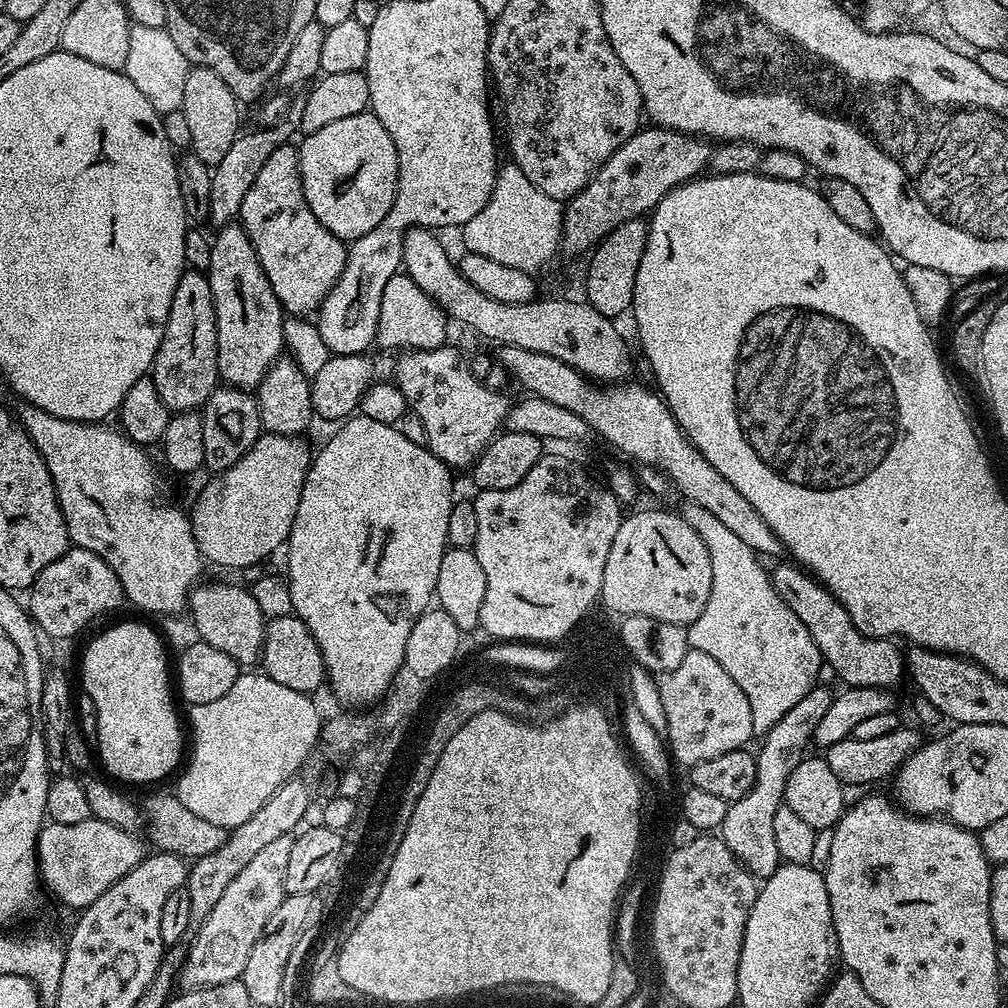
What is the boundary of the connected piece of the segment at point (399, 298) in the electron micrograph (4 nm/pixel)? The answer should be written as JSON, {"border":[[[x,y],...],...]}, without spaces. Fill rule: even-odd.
{"border":[[[407,273],[393,275],[382,292],[381,309],[378,312],[378,330],[375,343],[379,348],[400,348],[399,350],[436,349],[445,345],[446,313],[437,306]]]}

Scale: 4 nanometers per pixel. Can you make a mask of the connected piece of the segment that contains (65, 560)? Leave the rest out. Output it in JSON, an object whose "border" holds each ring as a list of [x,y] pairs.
{"border":[[[75,546],[69,547],[62,558],[50,562],[50,566],[46,566],[42,574],[38,574],[27,596],[26,608],[33,625],[52,637],[53,641],[76,638],[91,620],[114,611],[126,600],[122,582],[118,574],[110,570],[108,563],[98,558],[98,554]]]}

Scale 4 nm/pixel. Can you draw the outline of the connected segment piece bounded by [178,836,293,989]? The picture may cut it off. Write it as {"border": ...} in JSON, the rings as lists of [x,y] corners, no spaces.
{"border":[[[292,836],[277,838],[270,842],[246,867],[234,877],[234,882],[222,890],[222,898],[214,905],[214,910],[205,920],[199,921],[192,945],[187,945],[184,967],[180,969],[179,983],[185,989],[202,986],[218,986],[222,982],[241,979],[246,970],[246,958],[254,950],[254,942],[263,934],[266,922],[278,910],[286,895],[286,865],[290,863]]]}

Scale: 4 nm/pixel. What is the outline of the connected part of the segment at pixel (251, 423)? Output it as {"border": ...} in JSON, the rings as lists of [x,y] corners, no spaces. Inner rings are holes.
{"border":[[[216,387],[202,409],[204,468],[212,474],[226,471],[254,446],[261,435],[260,411],[256,405],[255,395],[242,388]]]}

